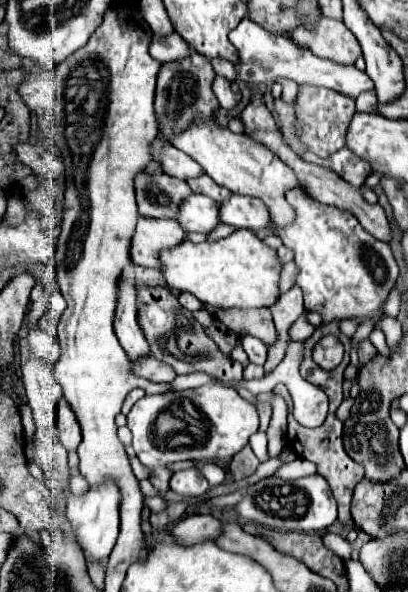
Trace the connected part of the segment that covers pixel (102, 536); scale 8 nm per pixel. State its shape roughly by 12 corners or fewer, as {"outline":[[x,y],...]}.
{"outline":[[114,482],[68,496],[86,560],[104,564],[120,526]]}

